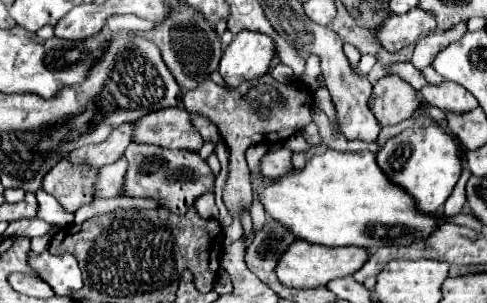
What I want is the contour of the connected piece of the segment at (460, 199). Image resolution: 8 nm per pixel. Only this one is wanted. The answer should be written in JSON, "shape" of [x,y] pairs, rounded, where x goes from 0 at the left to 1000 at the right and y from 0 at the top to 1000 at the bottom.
{"shape":[[[947,495],[945,518],[951,535],[949,574],[936,604],[926,644],[912,670],[912,700],[918,713],[930,713],[949,700],[951,683],[957,673],[955,617],[961,591],[967,581],[967,568],[959,548],[959,505]]]}

